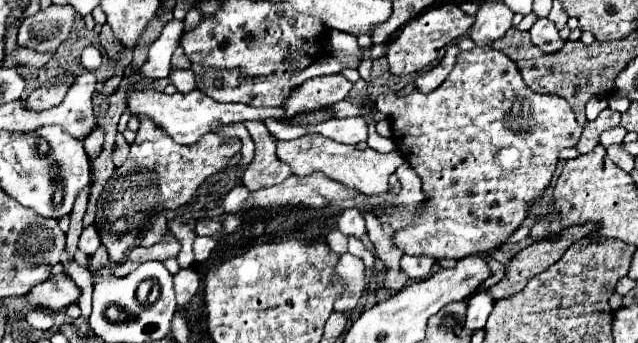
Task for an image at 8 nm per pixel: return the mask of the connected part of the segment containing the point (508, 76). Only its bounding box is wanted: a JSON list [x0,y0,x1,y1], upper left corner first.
[376,46,582,260]

